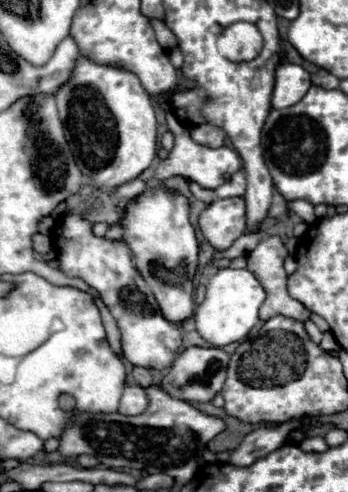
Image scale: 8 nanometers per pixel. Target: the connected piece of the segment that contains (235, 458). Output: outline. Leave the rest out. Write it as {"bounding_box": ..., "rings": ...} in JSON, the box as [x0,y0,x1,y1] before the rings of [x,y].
{"bounding_box":[228,420,300,466],"rings":[[[290,420],[278,428],[258,428],[254,432],[250,432],[242,440],[242,444],[230,454],[228,464],[230,466],[254,464],[258,458],[264,458],[270,452],[278,450],[282,446],[282,442],[286,440],[286,436],[290,434],[290,430],[294,430],[298,424],[300,424],[300,420]]]}

